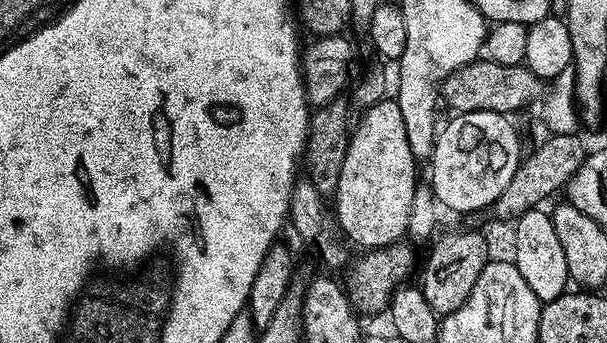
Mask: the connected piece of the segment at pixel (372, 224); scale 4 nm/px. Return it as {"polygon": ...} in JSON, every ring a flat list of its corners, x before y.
{"polygon":[[396,100,375,103,356,122,348,138,342,170,339,171,335,221,340,232,345,232,365,251,398,244,408,234,412,199,419,186,417,168,419,162,411,151,411,143,407,143,403,114]]}

